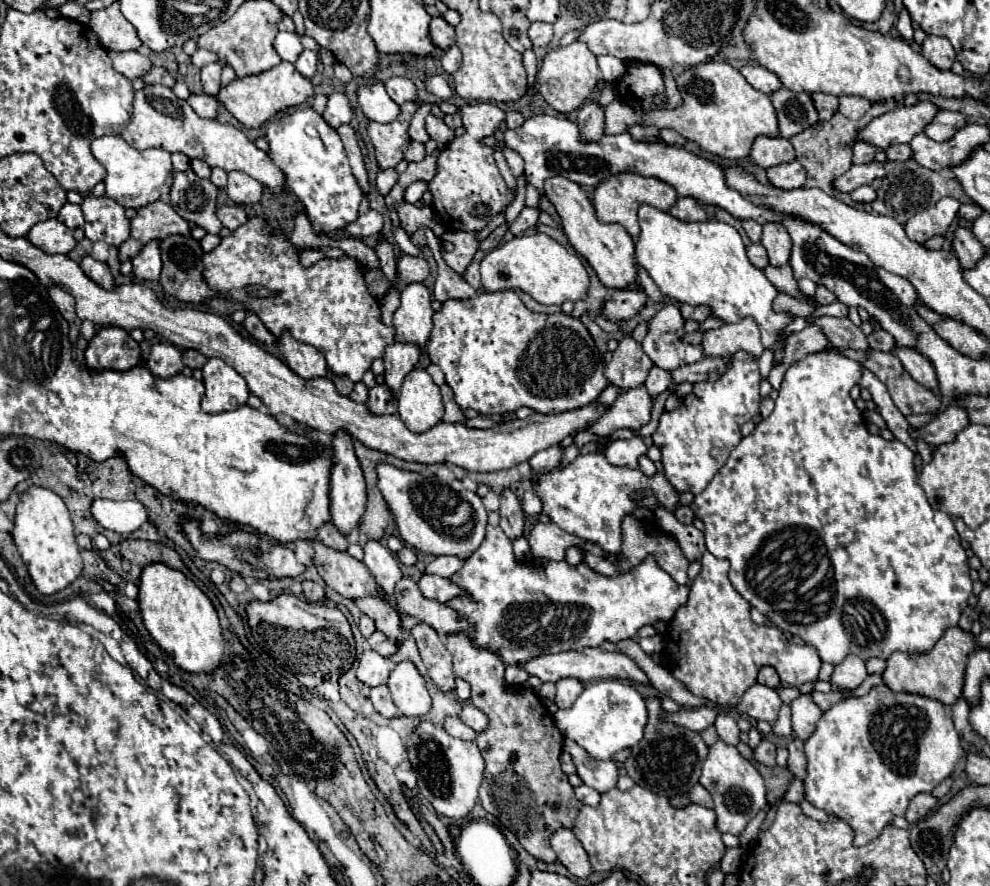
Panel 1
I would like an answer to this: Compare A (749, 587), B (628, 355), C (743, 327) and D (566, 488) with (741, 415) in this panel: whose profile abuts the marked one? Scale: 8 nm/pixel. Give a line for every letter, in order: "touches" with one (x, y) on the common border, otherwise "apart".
A: touches (719, 467)
B: apart
C: touches (745, 352)
D: touches (670, 482)

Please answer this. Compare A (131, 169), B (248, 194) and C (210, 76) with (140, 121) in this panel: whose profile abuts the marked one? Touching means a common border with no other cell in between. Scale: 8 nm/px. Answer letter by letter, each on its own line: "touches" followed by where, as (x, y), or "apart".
A: touches (144, 148)
B: touches (247, 174)
C: apart

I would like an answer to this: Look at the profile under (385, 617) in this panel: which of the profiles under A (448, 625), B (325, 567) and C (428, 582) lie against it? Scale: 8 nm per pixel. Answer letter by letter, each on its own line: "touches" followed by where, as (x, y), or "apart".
A: touches (399, 619)
B: touches (368, 595)
C: apart

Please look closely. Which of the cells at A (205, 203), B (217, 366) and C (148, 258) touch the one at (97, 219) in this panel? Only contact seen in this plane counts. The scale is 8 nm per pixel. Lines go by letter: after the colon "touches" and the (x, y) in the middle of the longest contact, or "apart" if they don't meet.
A: apart
B: apart
C: apart

